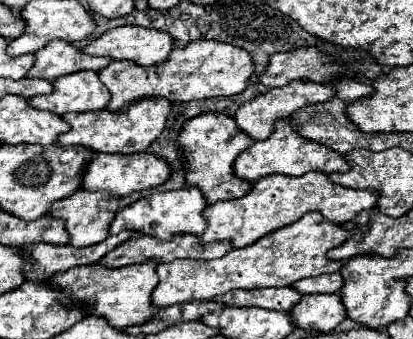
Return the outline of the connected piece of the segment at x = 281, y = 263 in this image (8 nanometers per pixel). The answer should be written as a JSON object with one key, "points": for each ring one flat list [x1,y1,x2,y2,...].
{"points":[[319,211,303,215,297,223,291,223,283,229,277,229,253,245,243,249,233,249,231,253,209,259,175,259,171,263,161,263,157,267,159,285,153,291,153,303,157,307,169,307,175,303,187,301,211,301,217,295,223,295,233,289,259,289,259,287,289,287,299,279,335,273,343,267,343,261,327,259,327,251,343,245,351,233,331,221,327,221]]}

